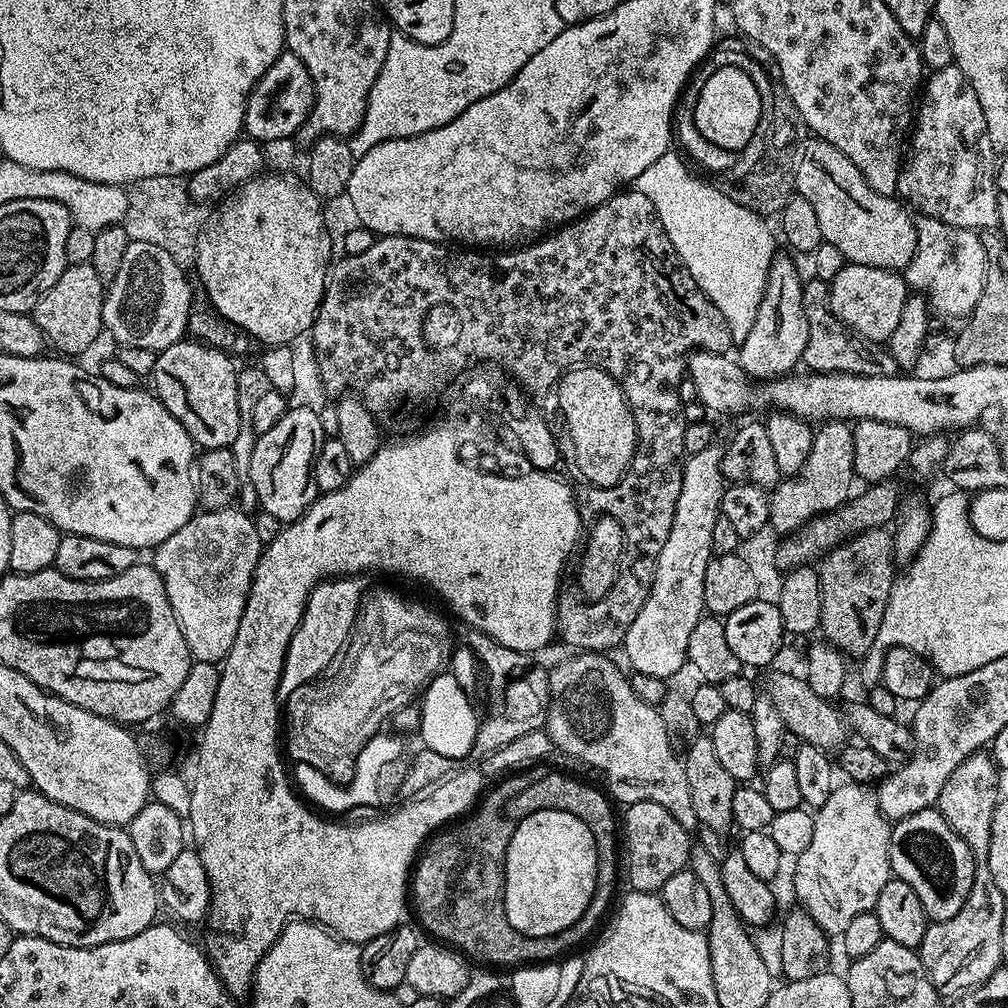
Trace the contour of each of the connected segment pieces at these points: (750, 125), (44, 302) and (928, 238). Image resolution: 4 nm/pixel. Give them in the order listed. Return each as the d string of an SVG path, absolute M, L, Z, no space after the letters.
M727 64L715 70L698 94L698 102L694 110L694 122L703 137L714 142L714 146L722 146L722 150L739 153L747 149L750 138L760 121L762 101L758 94L758 86L746 74L746 70Z
M92 263L70 264L64 269L62 278L58 278L58 282L54 282L54 286L50 286L50 290L46 290L46 294L42 294L40 301L33 306L31 318L38 330L42 330L45 341L57 348L57 353L76 358L79 352L86 351L102 336L105 291L106 286L102 278L98 278L98 270L94 270Z
M917 215L913 221L915 226L915 252L902 275L911 289L925 294L931 309L936 313L952 318L965 319L972 315L977 306L985 284L985 267L988 265L987 252L983 239L973 230L950 226L939 222L936 218Z

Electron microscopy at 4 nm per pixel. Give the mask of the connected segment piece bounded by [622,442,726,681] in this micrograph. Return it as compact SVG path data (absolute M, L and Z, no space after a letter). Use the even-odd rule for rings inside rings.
M713 442L699 454L688 456L684 461L682 491L678 494L678 506L674 510L674 526L670 526L670 538L658 554L652 589L646 598L638 618L626 630L622 652L628 655L632 672L653 675L667 681L680 667L685 667L690 646L690 634L705 615L704 583L706 566L714 555L714 522L718 522L722 494L726 481L722 470L724 448Z

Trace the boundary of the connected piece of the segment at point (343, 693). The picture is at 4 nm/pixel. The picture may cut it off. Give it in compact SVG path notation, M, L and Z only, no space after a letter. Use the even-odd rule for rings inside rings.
M369 587L365 591L362 602L360 603L360 613L356 616L356 624L352 628L352 635L348 638L348 643L344 645L344 651L338 657L338 663L327 674L320 677L319 680L314 680L312 683L302 686L298 690L287 693L288 708L283 709L282 724L286 729L286 740L288 736L288 748L286 744L286 752L293 756L293 761L309 763L310 766L318 771L321 771L326 778L338 785L347 784L348 780L354 774L355 760L358 758L359 752L372 736L379 733L384 723L388 724L393 719L393 716L400 708L411 705L423 693L424 689L435 676L442 672L446 661L449 659L450 649L453 647L454 641L448 637L448 624L431 608L428 604L423 604L420 600L411 600L408 596L403 596L400 592L395 592L392 588L372 588Z

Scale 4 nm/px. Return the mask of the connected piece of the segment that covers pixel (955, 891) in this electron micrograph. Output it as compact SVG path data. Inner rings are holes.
M935 807L903 816L891 825L891 829L888 853L893 877L914 889L929 921L954 918L970 894L978 867L968 843L952 832Z

